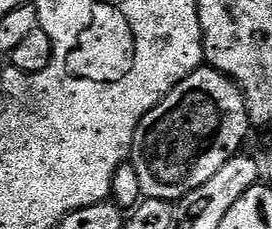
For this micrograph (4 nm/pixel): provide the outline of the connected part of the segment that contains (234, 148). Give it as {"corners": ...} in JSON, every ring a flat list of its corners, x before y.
{"corners":[[210,67,193,71,137,127,129,165,135,168,142,196,178,203,189,191,209,183,229,159,240,156,239,148,252,129,243,90,230,77]]}

